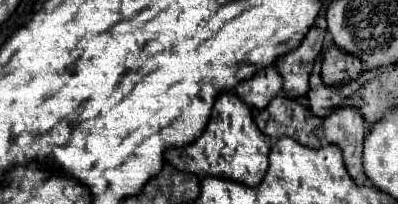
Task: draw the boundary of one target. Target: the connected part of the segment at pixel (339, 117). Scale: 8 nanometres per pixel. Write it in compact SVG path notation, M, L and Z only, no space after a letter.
M342 107L326 115L322 129L326 141L342 149L348 173L358 185L364 185L368 177L362 167L362 141L366 135L366 121L362 119L362 113L354 111L354 107Z

